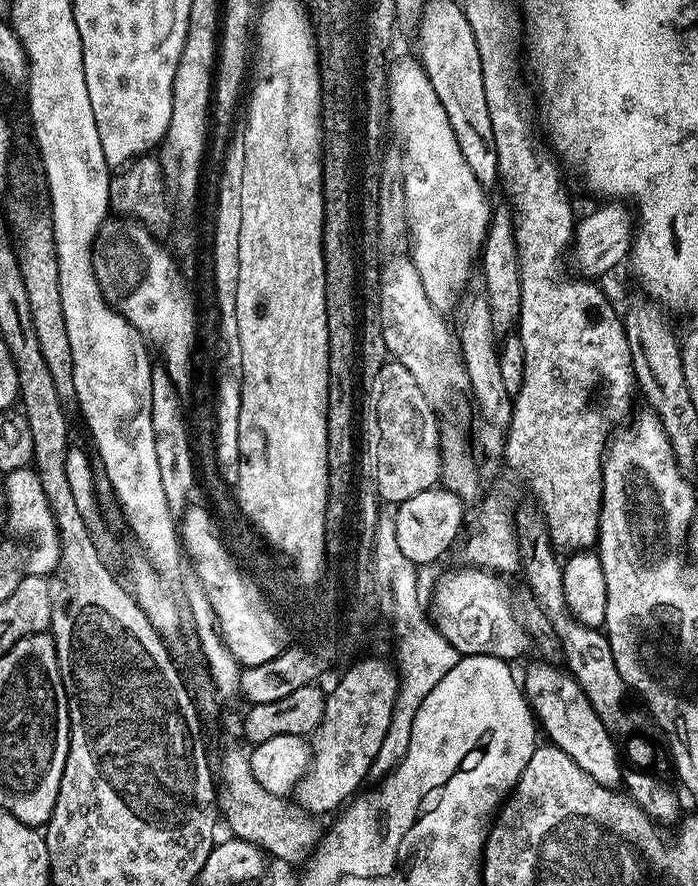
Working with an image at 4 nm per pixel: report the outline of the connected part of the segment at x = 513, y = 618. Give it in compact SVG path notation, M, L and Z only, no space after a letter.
M473 567L461 569L446 573L432 592L430 616L436 629L461 656L493 656L516 662L530 645L530 637L518 612L512 609L507 592L495 575Z

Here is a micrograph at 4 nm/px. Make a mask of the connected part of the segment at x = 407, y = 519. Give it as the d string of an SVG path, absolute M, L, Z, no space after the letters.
M442 486L414 494L413 498L397 505L393 520L402 554L418 566L438 559L455 542L464 522L464 508L460 496Z

